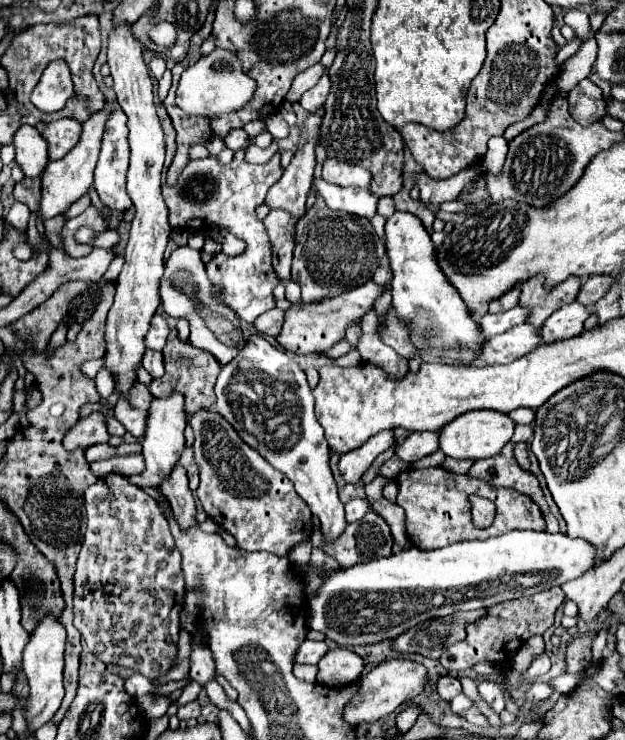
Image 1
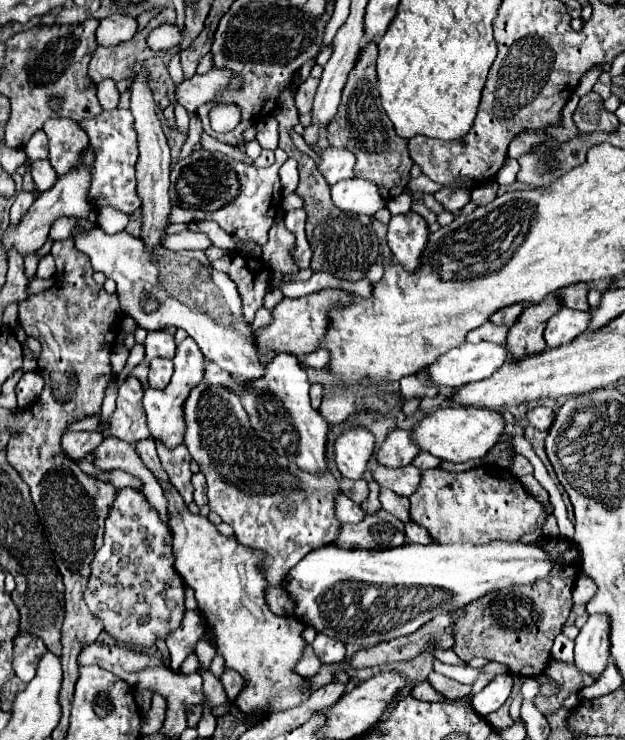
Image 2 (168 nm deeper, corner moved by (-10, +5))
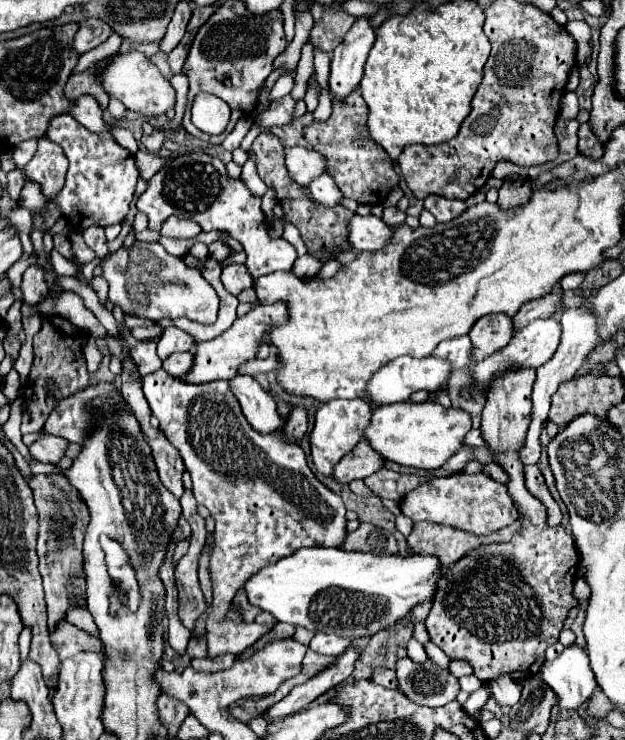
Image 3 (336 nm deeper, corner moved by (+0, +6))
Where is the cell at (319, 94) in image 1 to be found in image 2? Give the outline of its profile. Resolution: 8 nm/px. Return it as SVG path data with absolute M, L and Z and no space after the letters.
M310 76L308 80L304 80L304 82L298 86L296 96L294 96L298 114L308 114L308 112L312 110L312 102L314 102L314 92L316 92L316 88L318 88L318 80L320 80L320 78L312 78L312 76Z

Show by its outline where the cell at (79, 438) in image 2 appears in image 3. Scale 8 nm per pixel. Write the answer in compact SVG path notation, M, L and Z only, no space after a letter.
M44 435L38 441L34 441L28 449L30 449L30 455L34 461L58 463L64 457L66 445L68 445L66 439L58 439L54 435Z

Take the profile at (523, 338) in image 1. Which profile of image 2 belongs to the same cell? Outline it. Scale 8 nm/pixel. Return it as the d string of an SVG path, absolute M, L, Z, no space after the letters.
M466 342L460 348L440 356L432 366L426 368L426 372L438 386L460 388L468 382L490 378L506 360L510 360L510 350L506 344Z

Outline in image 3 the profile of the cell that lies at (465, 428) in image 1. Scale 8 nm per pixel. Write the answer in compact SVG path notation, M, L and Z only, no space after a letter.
M402 401L376 407L372 411L368 427L364 429L364 439L386 461L432 471L438 469L448 457L452 457L462 447L462 439L470 429L472 421L466 411L452 407L446 409L432 401L426 403Z

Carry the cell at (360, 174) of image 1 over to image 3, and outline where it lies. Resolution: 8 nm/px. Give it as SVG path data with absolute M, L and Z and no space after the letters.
M288 147L284 159L286 159L284 163L286 163L288 175L300 185L308 185L314 177L322 175L326 165L320 153L306 147Z

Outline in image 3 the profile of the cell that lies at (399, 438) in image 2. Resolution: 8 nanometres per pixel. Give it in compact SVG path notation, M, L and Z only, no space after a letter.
M360 441L352 453L348 453L332 471L332 479L338 483L350 483L354 479L364 479L382 467L384 459L370 449L366 441Z

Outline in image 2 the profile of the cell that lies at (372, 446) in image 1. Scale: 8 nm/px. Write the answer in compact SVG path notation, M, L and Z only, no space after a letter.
M348 430L340 434L340 438L334 442L334 460L342 476L350 480L362 478L368 460L374 454L376 438L372 432L366 430Z

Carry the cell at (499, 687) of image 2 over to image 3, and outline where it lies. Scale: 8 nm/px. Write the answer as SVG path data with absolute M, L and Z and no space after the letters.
M484 683L478 691L474 691L474 693L468 697L468 701L466 701L466 705L464 705L464 711L466 711L468 715L474 715L474 711L478 711L478 709L484 707L484 703L488 701L488 697L490 697L490 685Z

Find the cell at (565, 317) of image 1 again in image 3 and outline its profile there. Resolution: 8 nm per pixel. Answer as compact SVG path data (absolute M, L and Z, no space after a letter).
M556 319L532 321L522 331L516 331L512 335L510 343L502 351L496 351L488 359L474 365L474 369L472 369L472 379L474 381L460 389L460 397L468 401L468 399L474 399L476 395L486 395L488 387L490 387L490 379L494 379L496 375L502 375L504 371L516 371L516 369L528 369L528 367L538 369L540 365L544 365L552 359L552 355L556 353L558 343L560 343L560 323Z

